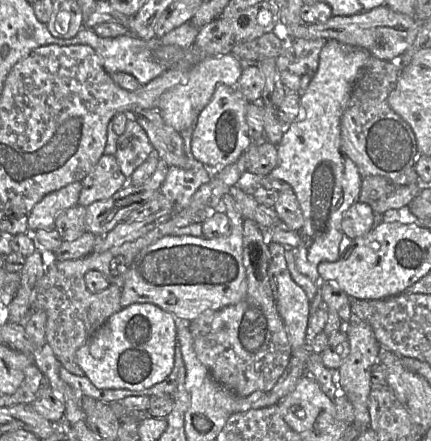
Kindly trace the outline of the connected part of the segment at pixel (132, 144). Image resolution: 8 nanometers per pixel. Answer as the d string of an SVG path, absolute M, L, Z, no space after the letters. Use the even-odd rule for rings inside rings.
M123 112L127 117L125 131L118 136L114 154L121 172L128 179L153 151L144 129L135 121L133 112Z

